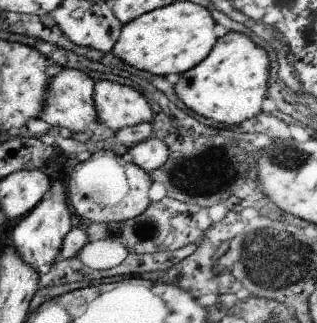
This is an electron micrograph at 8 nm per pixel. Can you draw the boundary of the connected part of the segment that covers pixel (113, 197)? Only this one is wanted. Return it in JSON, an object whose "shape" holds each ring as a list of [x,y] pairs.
{"shape":[[[99,150],[86,161],[76,165],[68,183],[68,201],[78,218],[88,221],[116,223],[134,219],[150,207],[148,191],[152,181],[148,172],[129,158],[114,154],[112,150]]]}

